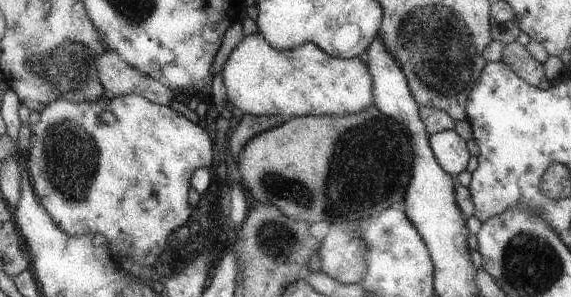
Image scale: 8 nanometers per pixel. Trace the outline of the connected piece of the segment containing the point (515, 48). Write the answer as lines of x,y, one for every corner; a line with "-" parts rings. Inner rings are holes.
517,41
504,45
502,61
531,86
539,86
545,77
544,65
537,62
527,47

